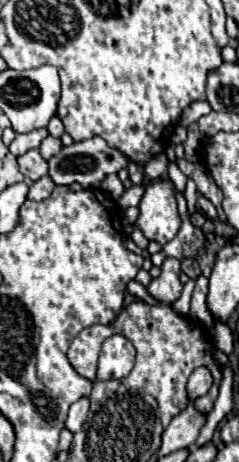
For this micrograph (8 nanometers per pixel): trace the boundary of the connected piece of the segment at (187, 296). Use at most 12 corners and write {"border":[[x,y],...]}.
{"border":[[195,281],[183,286],[180,298],[172,304],[176,313],[189,314]]}

